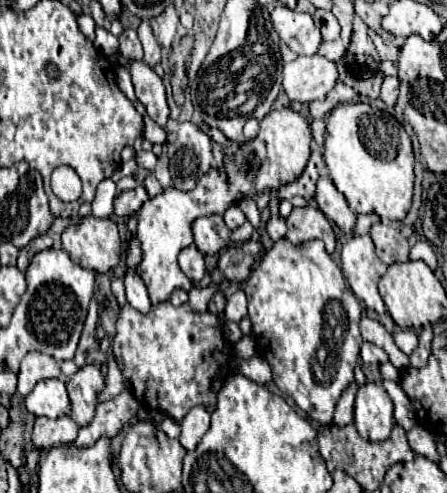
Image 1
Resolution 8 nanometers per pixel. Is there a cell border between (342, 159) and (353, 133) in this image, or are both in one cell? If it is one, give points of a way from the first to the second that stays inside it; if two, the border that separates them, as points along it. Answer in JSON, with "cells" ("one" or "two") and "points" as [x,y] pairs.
{"cells":"one","points":[[355,148]]}

